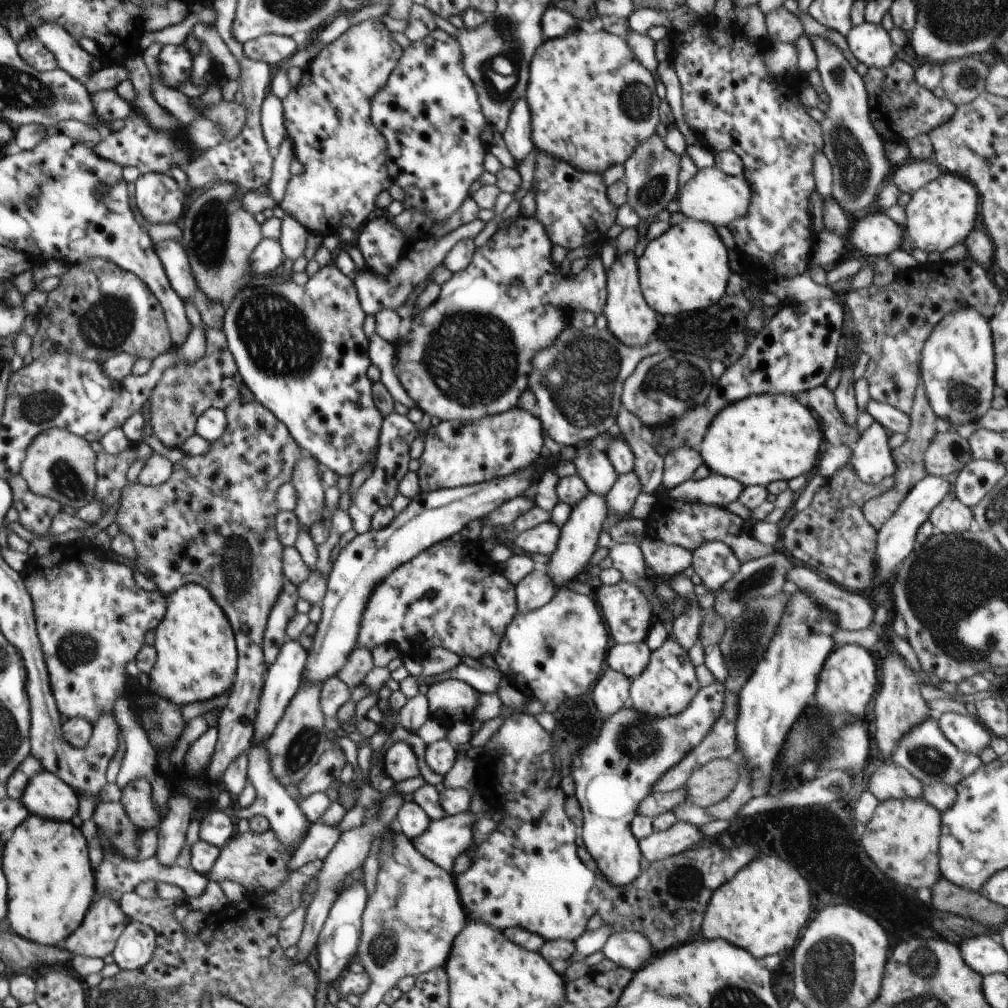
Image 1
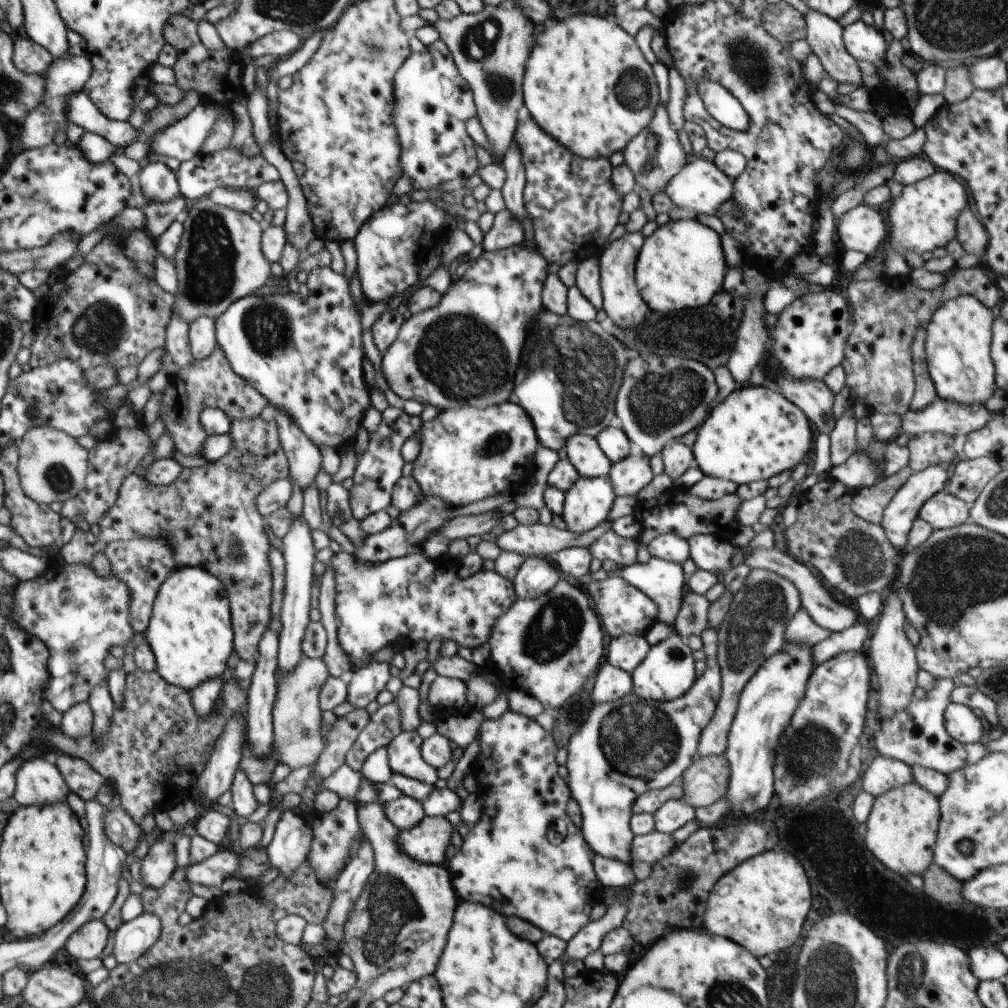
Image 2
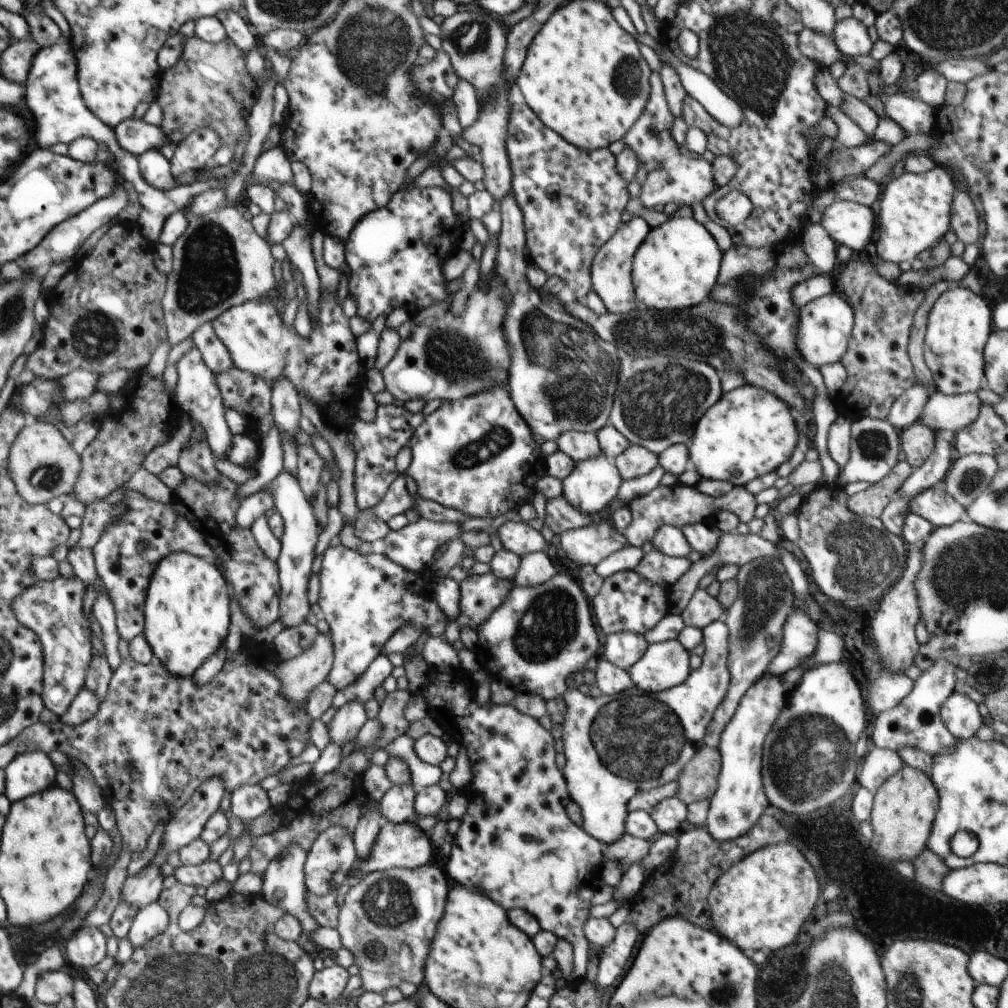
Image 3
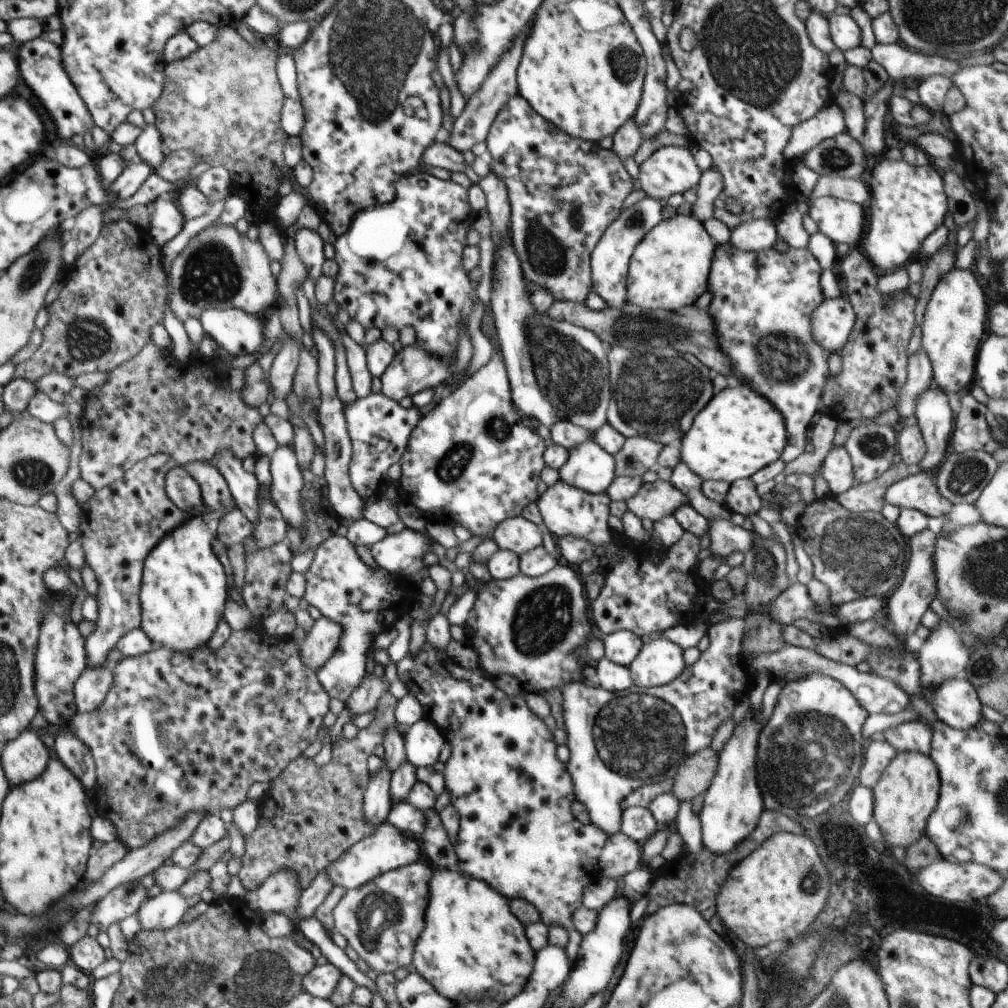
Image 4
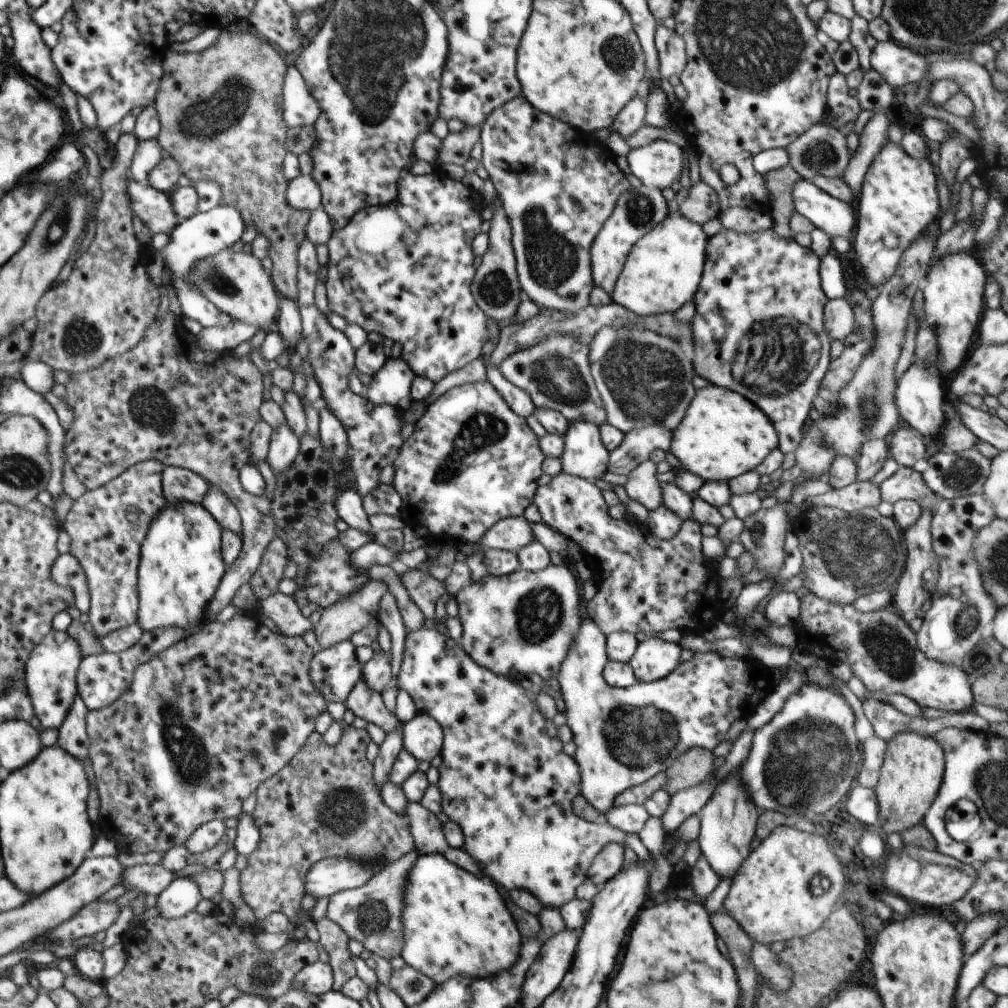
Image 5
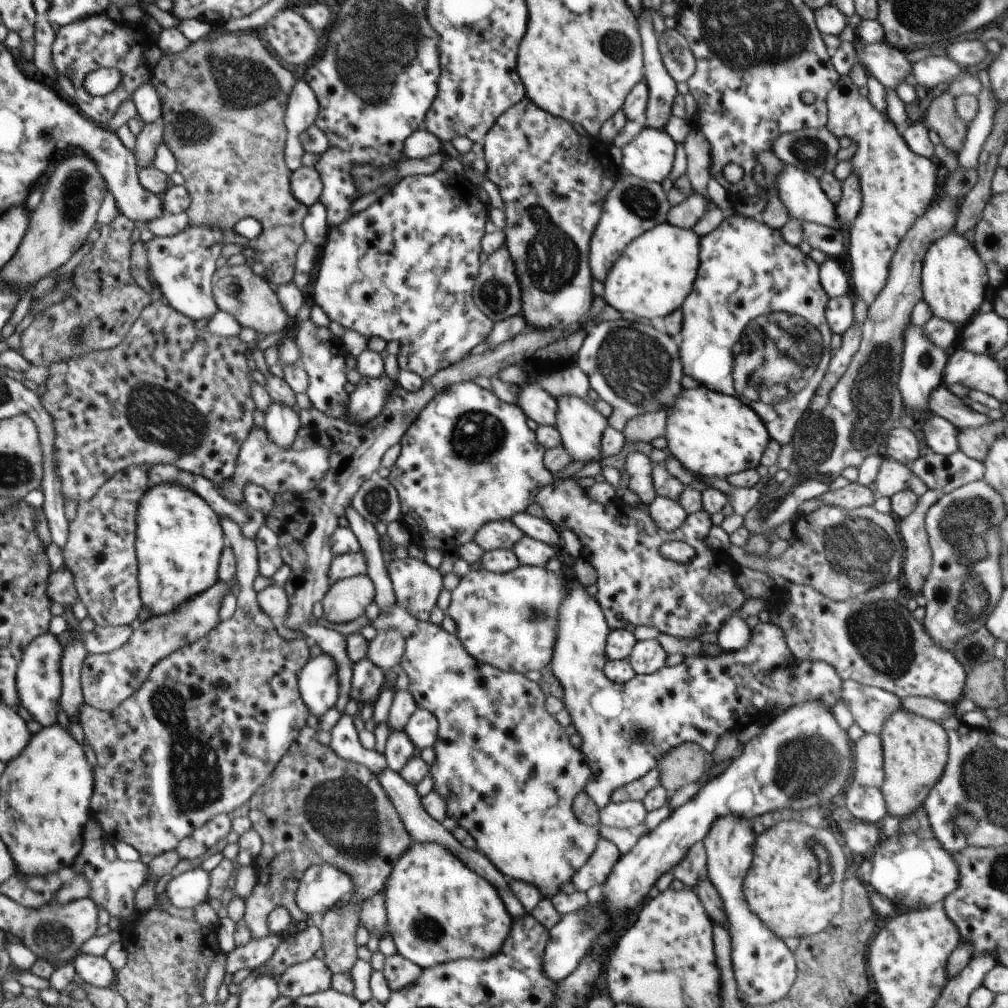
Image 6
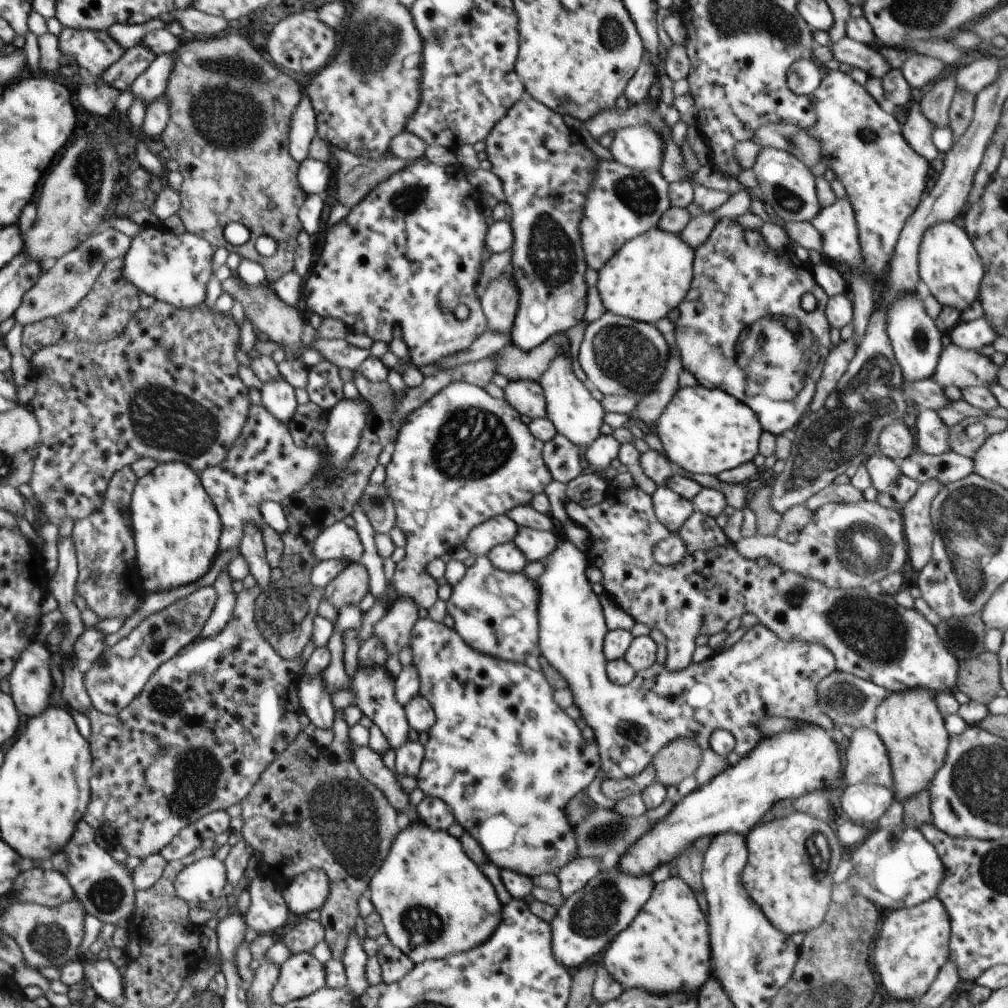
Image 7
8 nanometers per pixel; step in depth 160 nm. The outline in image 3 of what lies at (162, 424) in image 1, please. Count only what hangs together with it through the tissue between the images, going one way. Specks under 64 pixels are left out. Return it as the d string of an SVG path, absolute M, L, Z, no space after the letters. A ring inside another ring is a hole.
M236 367L215 374L225 411L234 409L244 418L260 421L271 412L271 387L264 379ZM204 438L189 441L180 453L177 467L185 477L192 477L203 483L215 483L220 476L214 467L215 461L215 454Z

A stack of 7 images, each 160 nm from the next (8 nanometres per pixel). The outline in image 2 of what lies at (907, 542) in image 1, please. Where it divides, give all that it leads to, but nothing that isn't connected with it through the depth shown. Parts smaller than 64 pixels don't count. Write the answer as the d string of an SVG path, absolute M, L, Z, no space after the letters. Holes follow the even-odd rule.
M934 465L923 471L914 473L898 490L896 496L892 498L890 504L884 509L883 519L880 526L885 530L885 536L894 549L905 552L908 546L908 533L912 528L913 522L919 516L922 505L936 493L944 490L946 482L950 477L950 468L942 465Z

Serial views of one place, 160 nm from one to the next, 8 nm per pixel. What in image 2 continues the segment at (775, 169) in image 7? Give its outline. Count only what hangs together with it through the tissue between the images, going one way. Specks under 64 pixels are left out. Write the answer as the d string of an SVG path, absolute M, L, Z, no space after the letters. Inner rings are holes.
M862 202L836 221L837 233L845 250L863 252L872 257L886 238L886 221L880 213Z

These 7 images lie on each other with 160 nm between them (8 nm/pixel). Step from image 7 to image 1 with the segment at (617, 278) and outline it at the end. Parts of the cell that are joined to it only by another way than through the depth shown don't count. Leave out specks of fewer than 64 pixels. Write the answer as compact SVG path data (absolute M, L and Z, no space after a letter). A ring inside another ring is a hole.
M692 217L671 226L662 236L648 241L644 253L637 260L641 291L648 306L664 316L664 314L675 315L679 312L702 310L716 304L724 296L724 290L732 274L728 251L713 224Z

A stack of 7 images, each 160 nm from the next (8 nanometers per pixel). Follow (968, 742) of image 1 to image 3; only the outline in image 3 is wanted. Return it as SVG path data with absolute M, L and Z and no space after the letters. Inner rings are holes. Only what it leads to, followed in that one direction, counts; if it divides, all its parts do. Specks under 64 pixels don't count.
M953 693L942 706L942 722L958 741L976 737L982 726L984 709L966 695Z

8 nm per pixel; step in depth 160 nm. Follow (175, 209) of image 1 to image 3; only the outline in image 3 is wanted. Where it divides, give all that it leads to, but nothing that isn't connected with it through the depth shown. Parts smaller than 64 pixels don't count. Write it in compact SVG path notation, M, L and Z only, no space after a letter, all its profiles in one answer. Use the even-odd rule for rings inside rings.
M152 149L141 154L137 162L142 178L152 188L167 191L175 187L176 178L172 174L171 162L159 150Z

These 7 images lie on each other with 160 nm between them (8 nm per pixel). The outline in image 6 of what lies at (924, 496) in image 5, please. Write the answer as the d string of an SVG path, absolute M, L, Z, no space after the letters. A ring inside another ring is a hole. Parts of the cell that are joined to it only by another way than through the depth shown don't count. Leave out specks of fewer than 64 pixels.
M886 456L874 484L876 484L877 496L888 498L905 490L921 493L925 489L923 482L910 470L909 466Z

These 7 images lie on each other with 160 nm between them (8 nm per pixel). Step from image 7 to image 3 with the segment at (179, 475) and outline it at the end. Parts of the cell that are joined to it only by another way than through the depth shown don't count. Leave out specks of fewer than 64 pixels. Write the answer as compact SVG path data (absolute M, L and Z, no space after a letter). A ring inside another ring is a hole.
M273 422L268 434L259 441L260 456L256 463L256 474L238 487L236 496L241 500L268 486L283 470L283 448L281 436ZM170 553L156 567L151 578L146 602L146 630L142 636L148 641L154 656L175 677L192 678L193 674L225 642L231 624L230 584L220 569L203 558L188 553Z

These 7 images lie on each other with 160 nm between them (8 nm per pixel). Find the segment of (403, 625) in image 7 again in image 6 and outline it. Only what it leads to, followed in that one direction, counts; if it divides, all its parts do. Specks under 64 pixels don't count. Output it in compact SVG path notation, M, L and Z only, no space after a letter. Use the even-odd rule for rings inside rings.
M379 630L369 642L367 657L383 672L400 664L405 651L405 638L397 630Z

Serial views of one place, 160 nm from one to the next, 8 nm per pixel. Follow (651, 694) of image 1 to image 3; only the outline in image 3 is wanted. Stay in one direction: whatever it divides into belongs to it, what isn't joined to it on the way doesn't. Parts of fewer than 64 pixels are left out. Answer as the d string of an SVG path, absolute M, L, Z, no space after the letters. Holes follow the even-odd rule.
M652 549L642 557L634 571L650 584L662 585L670 590L670 586L678 582L683 574L686 574L691 564L687 557L669 557L659 550ZM678 639L649 643L644 656L628 671L640 690L662 693L688 678L690 654Z

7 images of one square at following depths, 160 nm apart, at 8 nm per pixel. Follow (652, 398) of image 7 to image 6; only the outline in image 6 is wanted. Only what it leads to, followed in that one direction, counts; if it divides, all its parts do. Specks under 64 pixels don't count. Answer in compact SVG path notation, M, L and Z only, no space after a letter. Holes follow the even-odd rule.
M659 410L655 413L646 413L634 417L624 427L625 445L623 449L614 456L600 459L601 466L607 468L612 466L621 473L625 470L625 462L628 455L634 452L639 443L651 443L654 438L665 436L667 427L667 410Z

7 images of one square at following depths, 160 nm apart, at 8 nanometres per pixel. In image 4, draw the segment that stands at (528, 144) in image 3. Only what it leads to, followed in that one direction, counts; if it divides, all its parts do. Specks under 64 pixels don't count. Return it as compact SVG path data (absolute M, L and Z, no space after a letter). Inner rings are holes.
M519 94L511 97L506 104L500 109L492 123L489 135L485 140L487 150L490 151L492 162L490 170L495 172L506 184L509 190L509 203L511 206L511 224L510 238L513 240L517 257L521 262L526 280L535 282L539 287L548 289L556 301L574 301L584 303L588 294L593 290L593 282L591 279L591 254L604 231L614 222L622 211L622 202L630 192L633 191L634 182L628 171L622 164L621 158L613 151L613 149L604 149L600 147L600 143L585 141L584 139L574 138L542 118L531 106L530 103Z

